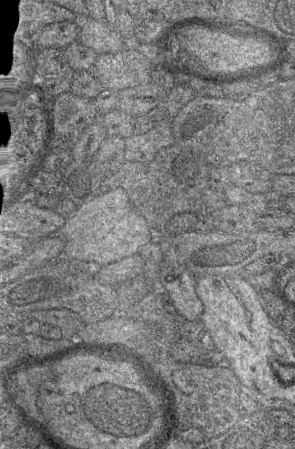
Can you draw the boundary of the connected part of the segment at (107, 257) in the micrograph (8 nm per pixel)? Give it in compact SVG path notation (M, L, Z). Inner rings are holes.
M122 188L101 193L78 206L74 215L67 218L58 235L63 237L65 244L62 257L98 267L139 254L140 248L154 237L146 220L133 208Z

